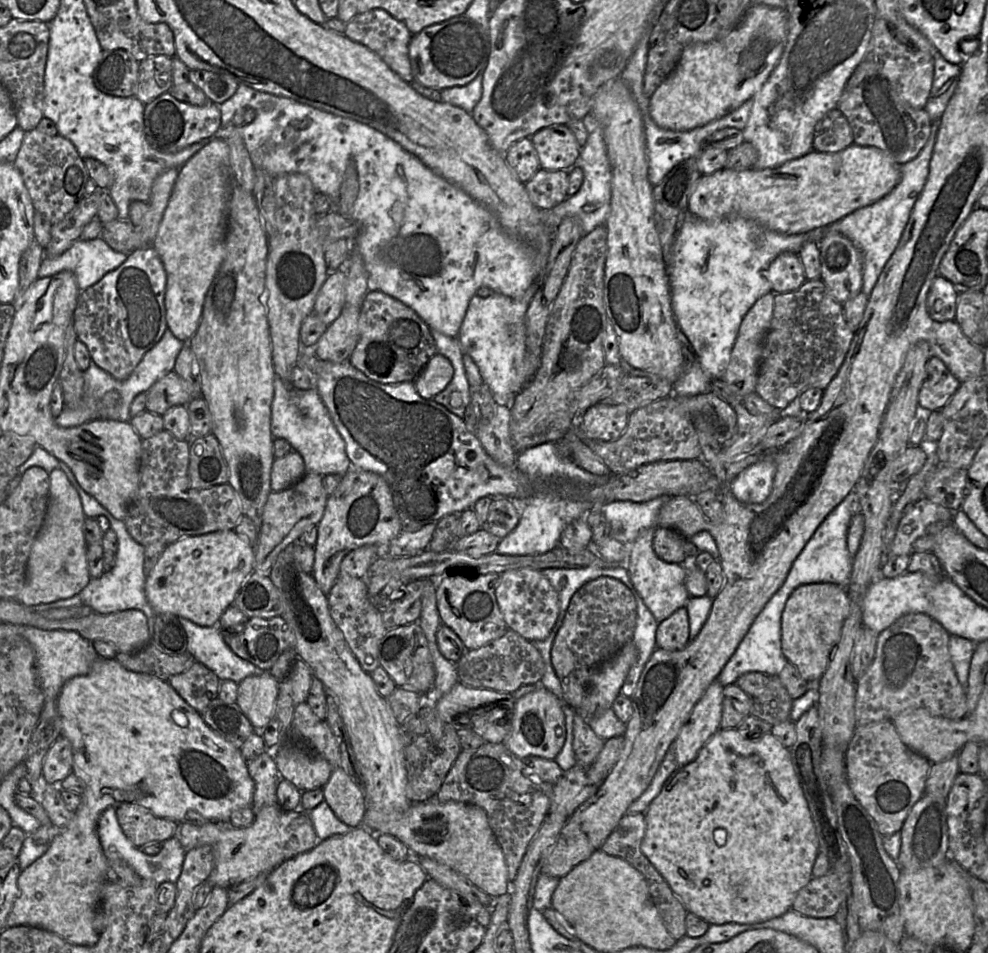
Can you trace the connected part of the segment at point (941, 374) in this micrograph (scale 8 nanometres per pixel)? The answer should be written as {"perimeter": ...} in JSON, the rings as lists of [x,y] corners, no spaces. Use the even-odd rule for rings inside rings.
{"perimeter":[[[936,356],[930,357],[926,371],[926,378],[918,398],[919,408],[925,414],[941,410],[961,384],[943,361]]]}

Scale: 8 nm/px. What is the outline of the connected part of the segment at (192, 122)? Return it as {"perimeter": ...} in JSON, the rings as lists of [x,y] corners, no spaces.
{"perimeter":[[[164,93],[145,105],[143,133],[147,143],[161,153],[175,153],[214,136],[221,125],[220,105],[208,101],[203,106],[181,102]]]}

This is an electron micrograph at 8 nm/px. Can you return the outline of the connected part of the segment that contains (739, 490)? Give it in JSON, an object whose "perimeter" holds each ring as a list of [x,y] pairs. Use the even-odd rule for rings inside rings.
{"perimeter":[[[773,452],[763,453],[763,457],[749,466],[727,486],[735,498],[743,503],[762,503],[770,495],[776,474]]]}

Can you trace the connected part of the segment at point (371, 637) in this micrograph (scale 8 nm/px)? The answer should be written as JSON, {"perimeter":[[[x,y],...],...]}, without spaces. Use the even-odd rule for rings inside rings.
{"perimeter":[[[338,577],[331,591],[326,595],[329,611],[335,624],[342,632],[361,668],[368,674],[379,667],[379,644],[387,631],[382,612],[373,604],[367,592],[366,578]]]}

